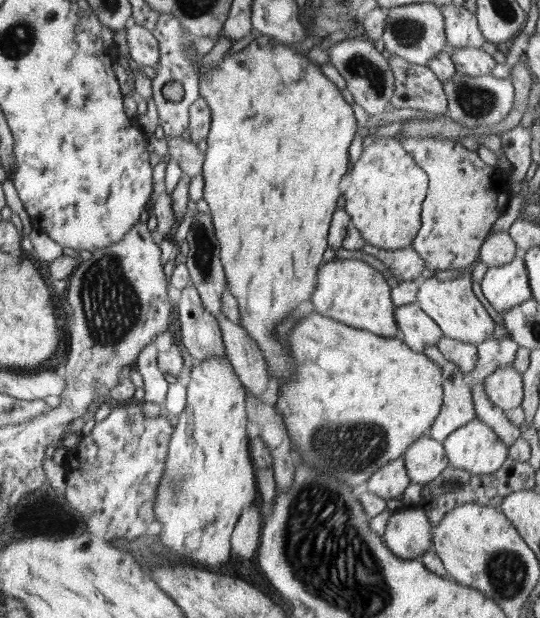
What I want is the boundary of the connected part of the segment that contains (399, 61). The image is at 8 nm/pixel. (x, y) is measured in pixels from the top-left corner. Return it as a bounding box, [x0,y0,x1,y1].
[387,54,447,115]

